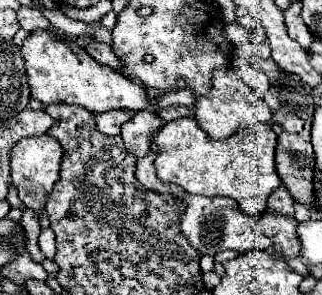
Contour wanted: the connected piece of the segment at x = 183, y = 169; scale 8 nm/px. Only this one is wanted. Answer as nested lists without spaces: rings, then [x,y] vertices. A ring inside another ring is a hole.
[[[184,117],[184,119],[176,119],[172,123],[166,123],[160,127],[160,131],[156,131],[156,135],[152,135],[152,149],[158,153],[154,167],[156,173],[160,177],[160,181],[164,183],[174,183],[180,185],[182,189],[186,189],[188,193],[194,195],[206,195],[206,197],[230,197],[234,199],[240,209],[252,217],[260,215],[266,211],[266,203],[270,193],[280,185],[280,177],[276,173],[274,167],[274,151],[276,151],[276,133],[270,129],[270,123],[258,123],[252,125],[244,131],[234,133],[228,139],[212,139],[208,137],[196,123],[194,117]]]

